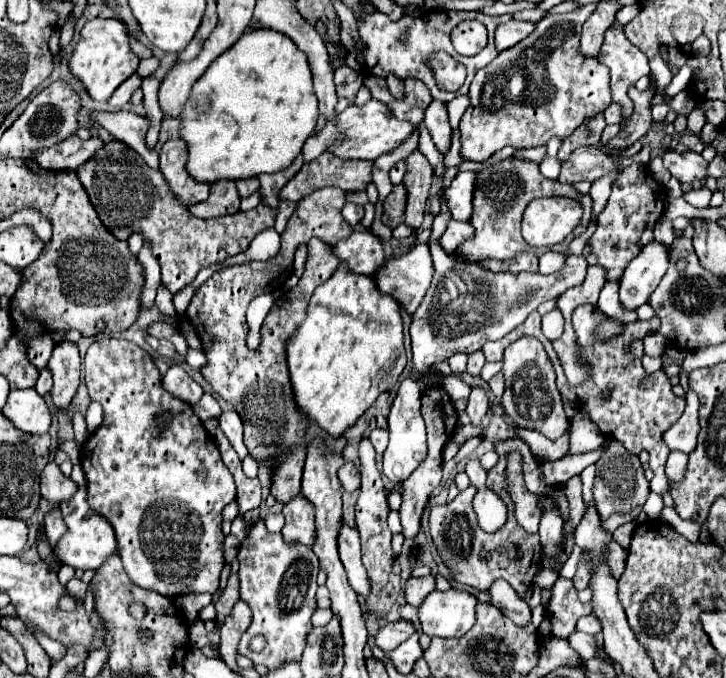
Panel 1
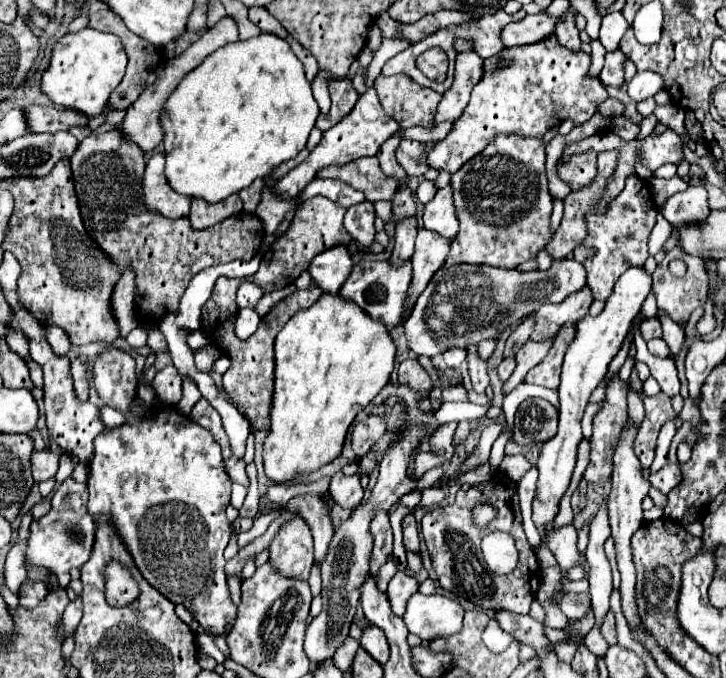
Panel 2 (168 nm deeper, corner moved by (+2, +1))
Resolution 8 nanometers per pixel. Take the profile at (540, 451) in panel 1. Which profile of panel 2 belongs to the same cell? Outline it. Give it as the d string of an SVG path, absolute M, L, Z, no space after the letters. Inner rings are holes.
M631 266L617 280L613 294L607 298L603 312L597 316L587 314L583 320L577 322L577 336L565 354L561 384L559 384L559 400L561 400L559 432L551 440L541 444L539 460L537 460L539 484L537 484L537 494L535 494L535 502L533 502L533 522L541 530L545 530L547 526L553 524L553 520L559 512L559 502L569 486L569 480L571 480L571 474L575 468L577 444L583 438L581 418L583 418L585 406L589 402L589 396L599 386L599 382L605 378L609 362L621 350L621 346L631 330L631 324L641 310L641 304L645 302L645 298L651 292L651 284L653 284L653 276L643 266Z

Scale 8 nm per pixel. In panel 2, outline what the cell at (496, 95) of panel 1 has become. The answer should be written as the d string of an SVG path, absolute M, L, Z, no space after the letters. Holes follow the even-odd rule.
M557 34L535 44L503 48L483 62L483 78L473 86L471 100L461 118L453 124L449 136L437 142L429 154L429 166L457 172L499 134L541 138L547 130L565 120L573 120L575 126L587 122L597 112L597 106L609 98L603 82L589 76L589 68L591 56L583 50L561 46Z

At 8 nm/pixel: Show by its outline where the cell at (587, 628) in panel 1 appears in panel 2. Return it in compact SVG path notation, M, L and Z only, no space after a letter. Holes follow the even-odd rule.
M609 610L607 616L603 618L603 624L601 624L601 634L603 638L607 640L607 644L617 644L617 634L615 634L615 618L613 618L613 612Z

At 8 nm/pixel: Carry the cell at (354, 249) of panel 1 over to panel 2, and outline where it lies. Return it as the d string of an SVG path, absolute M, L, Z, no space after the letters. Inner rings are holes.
M341 244L317 254L317 258L313 258L313 262L309 264L309 274L323 292L337 294L349 278L353 264L355 262L349 248Z

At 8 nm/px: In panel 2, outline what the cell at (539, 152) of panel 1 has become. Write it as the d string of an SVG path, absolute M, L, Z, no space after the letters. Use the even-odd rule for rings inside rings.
M593 150L575 154L571 160L557 164L557 172L559 178L571 186L571 190L587 186L597 174L597 154Z

